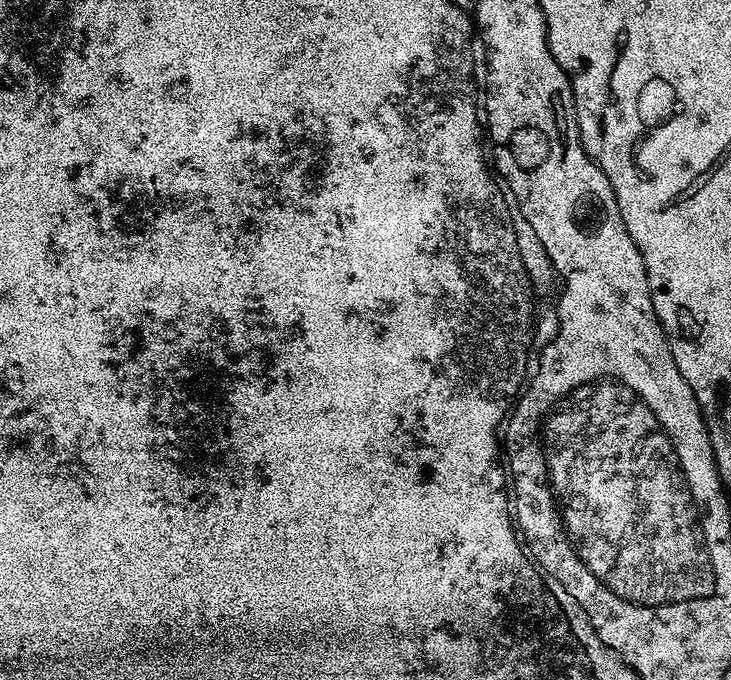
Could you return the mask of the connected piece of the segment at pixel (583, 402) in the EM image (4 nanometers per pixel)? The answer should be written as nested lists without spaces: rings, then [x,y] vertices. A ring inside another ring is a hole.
[[[611,378],[573,388],[568,396],[563,397],[547,413],[542,424],[542,447],[544,461],[548,464],[548,482],[552,485],[552,495],[556,497],[560,519],[564,521],[564,531],[568,534],[572,549],[578,554],[578,558],[582,558],[582,562],[588,567],[590,574],[594,574],[594,578],[601,580],[614,594],[618,594],[632,604],[641,604],[644,608],[657,608],[663,604],[681,604],[687,600],[706,598],[712,593],[715,577],[714,562],[710,562],[710,550],[706,550],[706,542],[700,525],[700,511],[694,502],[694,494],[678,462],[680,448],[674,448],[674,442],[670,442],[670,434],[662,430],[660,420],[654,418],[646,402],[638,398],[635,388]]]

